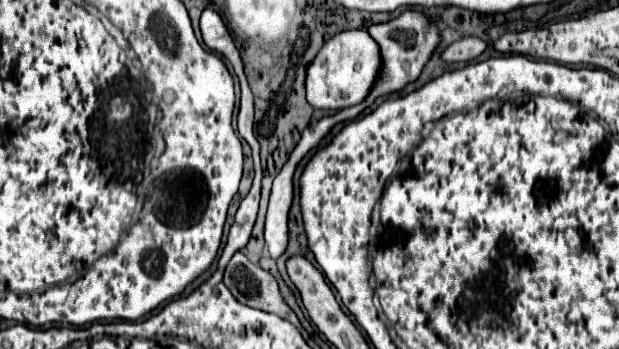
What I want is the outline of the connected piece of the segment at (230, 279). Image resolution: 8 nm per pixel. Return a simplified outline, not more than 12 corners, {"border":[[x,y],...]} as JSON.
{"border":[[234,253],[224,285],[240,303],[288,319],[276,279]]}

